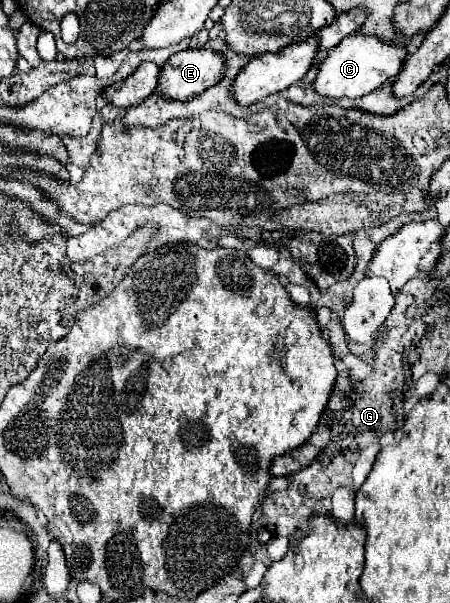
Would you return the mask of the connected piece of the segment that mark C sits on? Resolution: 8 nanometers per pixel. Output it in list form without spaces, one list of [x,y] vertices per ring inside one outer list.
[[[350,34],[328,52],[324,62],[320,62],[314,88],[320,96],[326,96],[326,98],[366,96],[372,90],[380,88],[386,80],[396,78],[396,74],[402,70],[404,58],[406,58],[406,48],[402,46],[384,42],[382,38],[376,38],[372,34]]]

